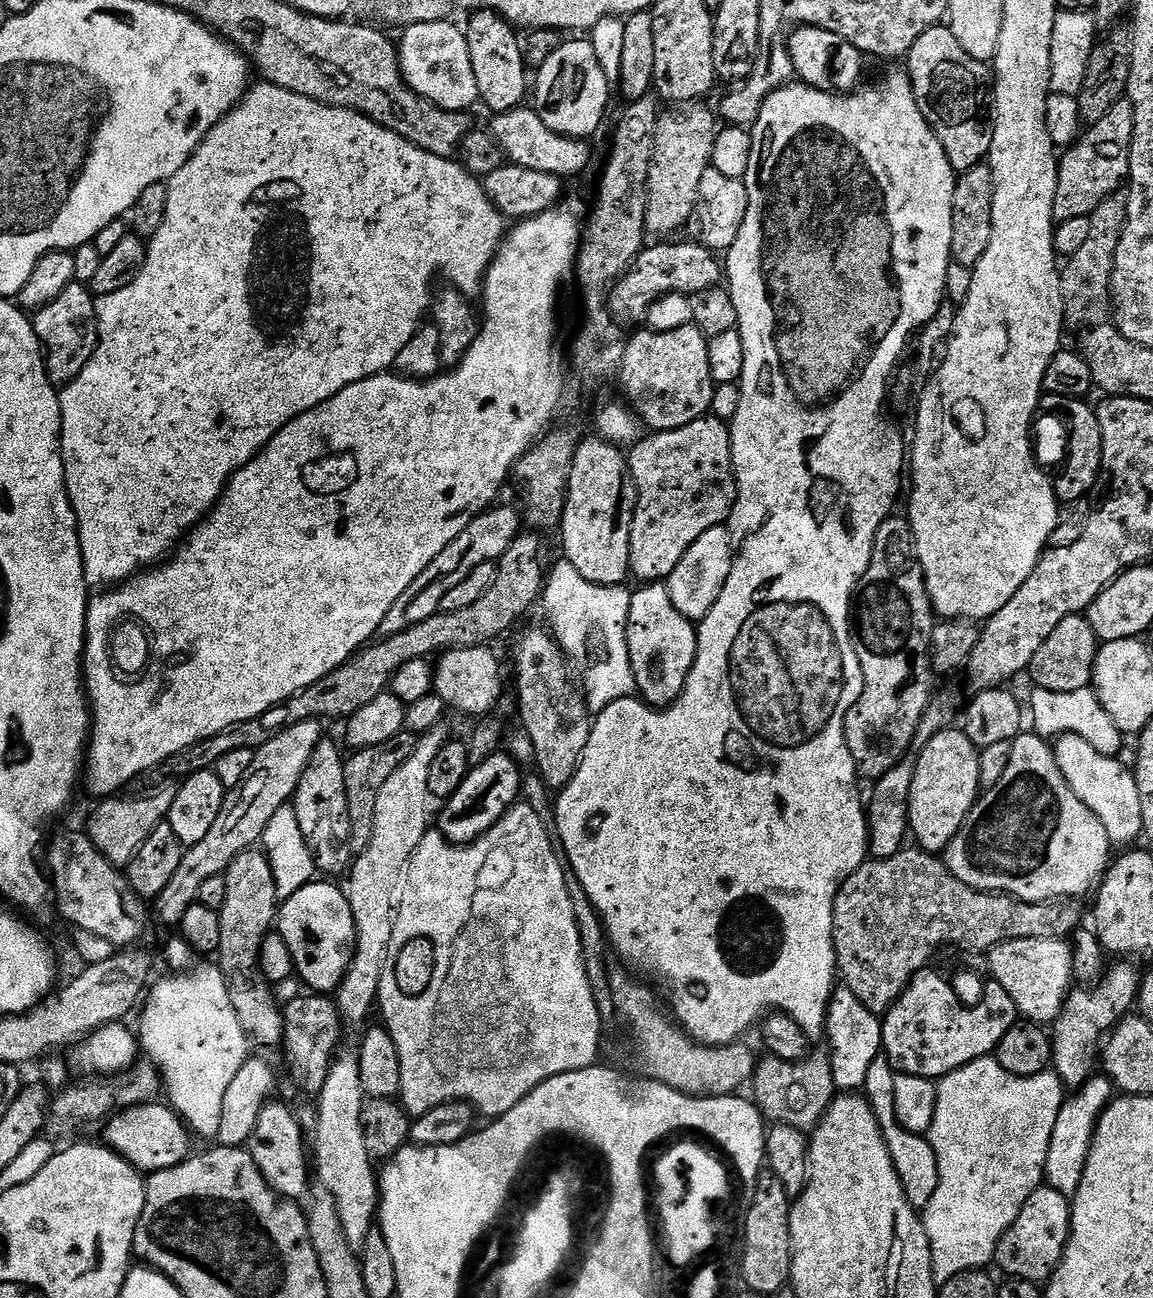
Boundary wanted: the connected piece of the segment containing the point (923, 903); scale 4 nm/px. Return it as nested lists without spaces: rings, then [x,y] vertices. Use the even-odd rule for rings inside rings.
[[[919,846],[905,847],[900,852],[894,854],[893,857],[884,859],[869,858],[864,861],[863,866],[858,870],[854,870],[854,874],[850,874],[850,878],[846,878],[846,882],[838,890],[836,901],[834,902],[834,918],[832,919],[832,937],[834,938],[834,950],[836,951],[836,966],[838,969],[839,979],[842,981],[843,987],[851,990],[858,998],[862,1005],[866,1006],[866,1010],[883,1014],[892,1007],[894,1001],[908,989],[908,983],[912,981],[912,977],[918,972],[925,971],[929,967],[928,964],[932,960],[932,955],[939,950],[943,944],[957,944],[960,950],[967,950],[977,954],[987,953],[989,948],[998,946],[1007,940],[1021,940],[1022,938],[1050,938],[1051,940],[1063,940],[1071,937],[1075,930],[1081,927],[1079,903],[1076,902],[1049,902],[1047,904],[1031,904],[1025,900],[1017,900],[1015,896],[1005,896],[998,892],[975,892],[970,886],[966,886],[966,882],[958,882],[958,878],[954,878],[954,874],[948,869],[947,863],[939,855],[926,852]]]

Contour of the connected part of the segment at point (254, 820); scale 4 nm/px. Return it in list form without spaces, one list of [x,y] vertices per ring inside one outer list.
[[[318,720],[298,722],[294,726],[284,728],[282,734],[278,734],[278,738],[270,738],[270,742],[266,742],[266,746],[256,749],[254,766],[250,770],[250,774],[246,774],[243,782],[225,795],[222,814],[218,814],[214,826],[210,826],[206,838],[202,838],[202,842],[191,845],[185,851],[182,863],[178,866],[177,872],[174,873],[174,878],[170,878],[166,890],[162,890],[162,894],[156,896],[154,901],[154,907],[156,907],[156,912],[154,908],[155,919],[157,916],[164,924],[179,926],[182,922],[182,914],[186,914],[186,910],[190,910],[190,906],[197,903],[198,890],[202,890],[204,883],[209,878],[224,875],[228,871],[230,862],[234,862],[234,858],[238,858],[238,854],[255,849],[263,841],[264,831],[266,825],[270,823],[270,818],[274,818],[276,811],[282,810],[282,806],[295,797],[298,782],[302,782],[302,774],[318,746],[318,742],[325,739],[326,732],[324,732],[324,728],[325,725]]]

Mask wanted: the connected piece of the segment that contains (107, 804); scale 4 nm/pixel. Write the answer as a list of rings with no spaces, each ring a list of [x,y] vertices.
[[[175,791],[156,792],[153,796],[136,796],[127,800],[124,794],[116,794],[111,798],[104,798],[92,812],[88,820],[86,835],[92,839],[94,846],[111,864],[127,866],[138,854],[142,842],[150,838],[150,834],[157,826],[165,823],[170,806],[176,797]]]

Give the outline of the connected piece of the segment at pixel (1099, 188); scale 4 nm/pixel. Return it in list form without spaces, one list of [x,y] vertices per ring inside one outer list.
[[[1125,98],[1110,106],[1106,118],[1091,125],[1087,131],[1059,157],[1058,190],[1054,194],[1052,207],[1053,221],[1091,216],[1104,199],[1129,179],[1128,163],[1134,138],[1134,110],[1131,102]]]

